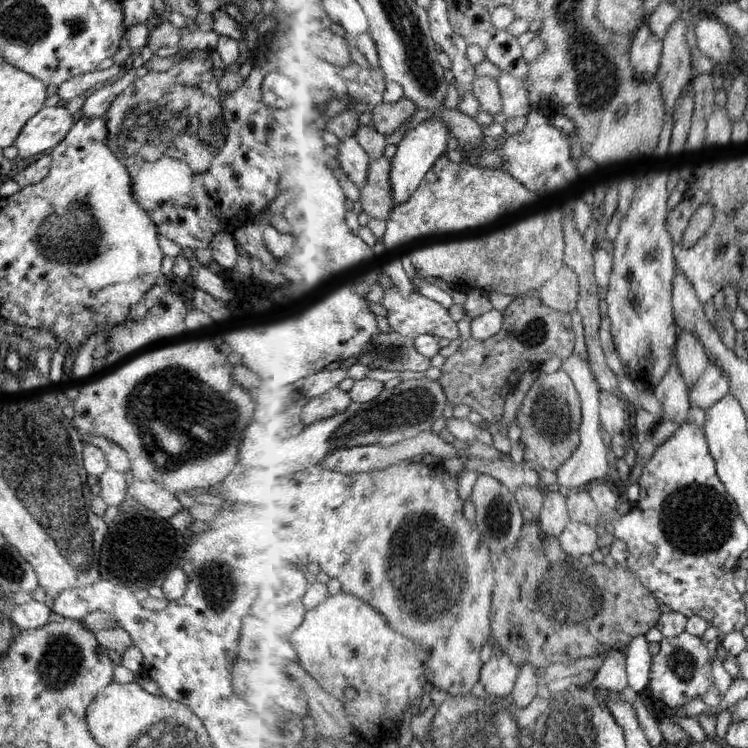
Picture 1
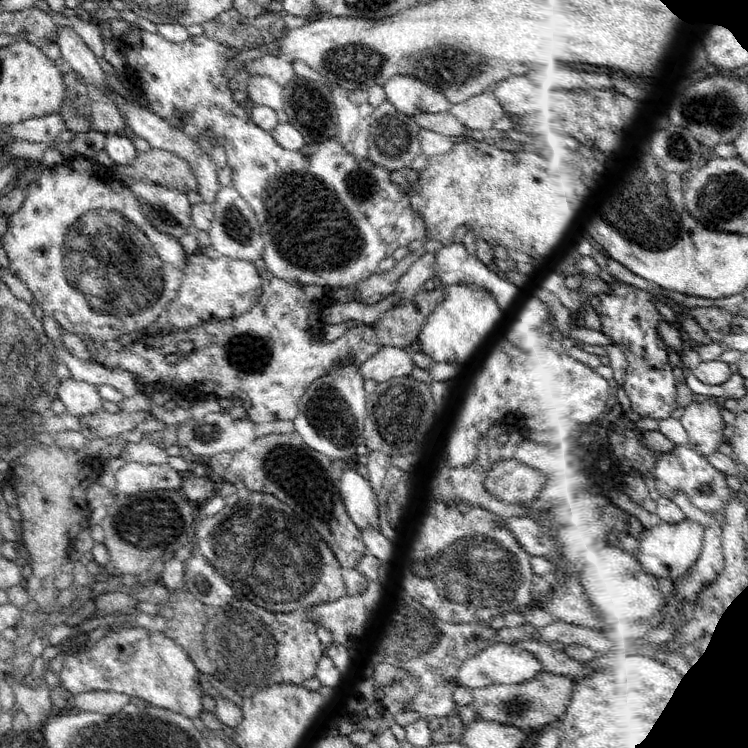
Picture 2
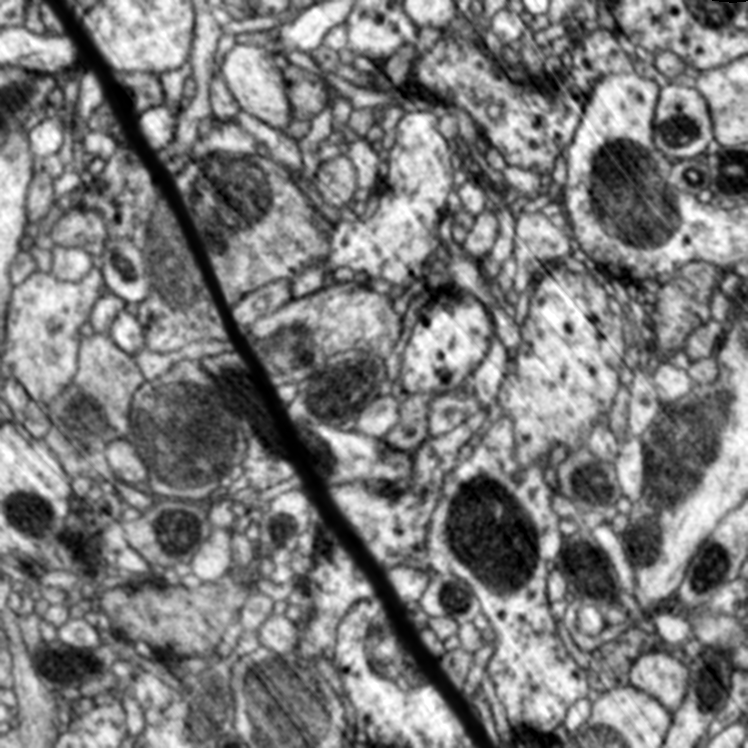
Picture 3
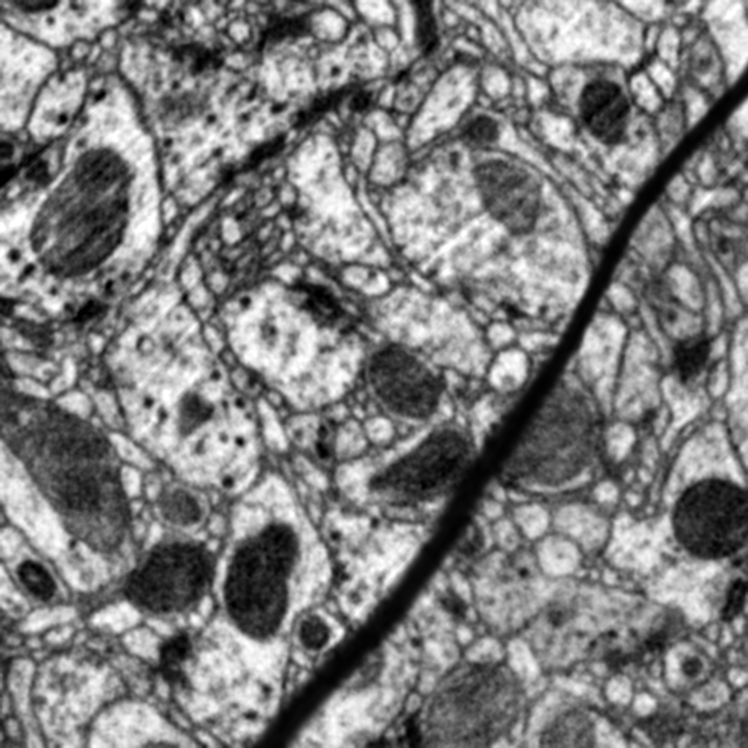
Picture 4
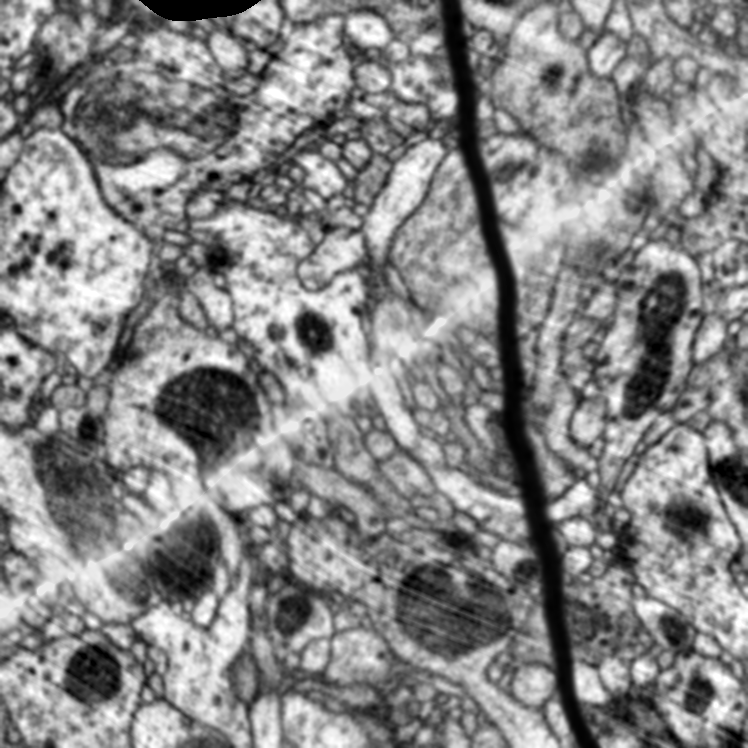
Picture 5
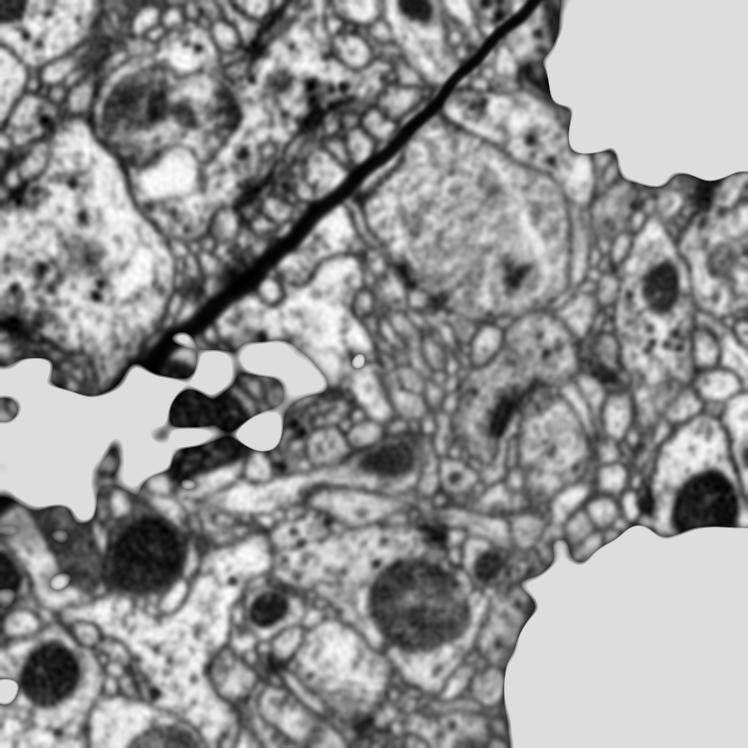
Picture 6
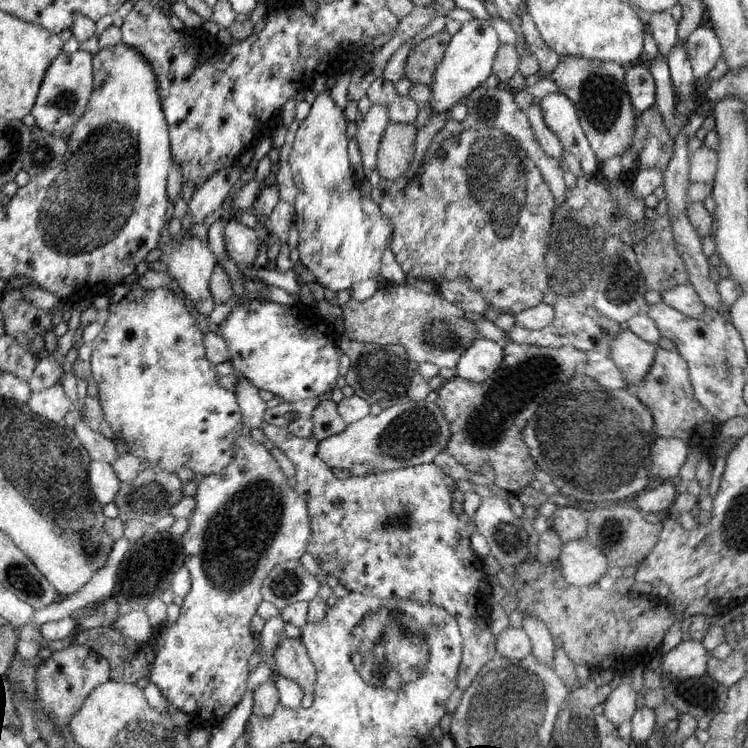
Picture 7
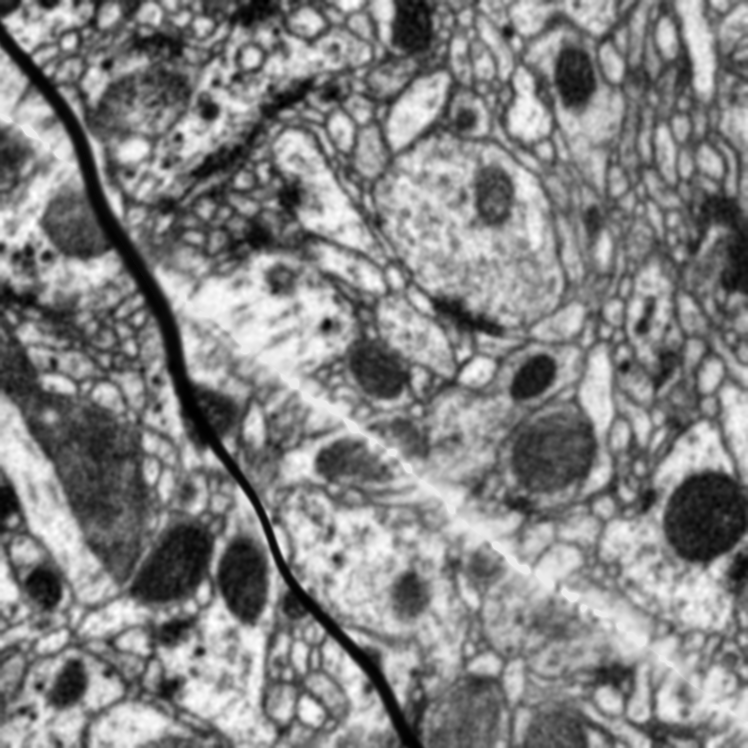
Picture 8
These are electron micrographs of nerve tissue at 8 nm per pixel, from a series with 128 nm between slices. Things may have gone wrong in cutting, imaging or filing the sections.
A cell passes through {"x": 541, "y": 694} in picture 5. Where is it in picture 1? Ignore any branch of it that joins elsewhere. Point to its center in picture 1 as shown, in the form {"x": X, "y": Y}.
{"x": 498, "y": 677}

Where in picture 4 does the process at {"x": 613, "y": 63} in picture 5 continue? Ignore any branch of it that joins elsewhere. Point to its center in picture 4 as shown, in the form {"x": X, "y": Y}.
{"x": 648, "y": 96}

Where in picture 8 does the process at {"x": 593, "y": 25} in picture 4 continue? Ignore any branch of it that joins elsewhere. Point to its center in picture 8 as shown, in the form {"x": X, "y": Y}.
{"x": 587, "y": 6}

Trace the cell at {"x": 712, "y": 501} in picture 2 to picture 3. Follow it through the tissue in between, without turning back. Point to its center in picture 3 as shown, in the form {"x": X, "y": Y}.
{"x": 534, "y": 127}

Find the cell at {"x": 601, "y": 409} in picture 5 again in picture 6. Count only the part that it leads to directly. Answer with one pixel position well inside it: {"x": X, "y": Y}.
{"x": 617, "y": 415}

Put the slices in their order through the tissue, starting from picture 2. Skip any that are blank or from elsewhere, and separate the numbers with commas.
2, 3, 7, 4, 8, 1, 6, 5

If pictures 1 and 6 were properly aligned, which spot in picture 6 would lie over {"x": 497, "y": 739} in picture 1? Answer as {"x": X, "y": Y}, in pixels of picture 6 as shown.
{"x": 490, "y": 741}

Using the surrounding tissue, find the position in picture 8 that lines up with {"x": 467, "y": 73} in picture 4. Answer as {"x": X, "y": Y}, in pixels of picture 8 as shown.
{"x": 456, "y": 57}

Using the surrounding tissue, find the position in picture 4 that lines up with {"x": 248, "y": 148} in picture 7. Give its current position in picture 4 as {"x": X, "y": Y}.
{"x": 245, "y": 161}

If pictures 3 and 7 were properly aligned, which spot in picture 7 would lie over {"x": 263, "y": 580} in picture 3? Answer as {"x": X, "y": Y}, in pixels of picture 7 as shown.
{"x": 525, "y": 582}

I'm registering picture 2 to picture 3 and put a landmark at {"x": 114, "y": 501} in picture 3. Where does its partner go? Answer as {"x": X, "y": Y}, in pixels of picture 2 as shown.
{"x": 162, "y": 586}

